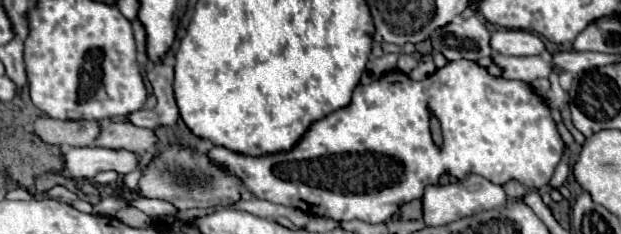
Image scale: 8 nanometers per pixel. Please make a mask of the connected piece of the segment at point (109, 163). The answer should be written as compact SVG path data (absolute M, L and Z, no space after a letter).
M99 145L91 147L73 147L65 151L65 169L61 175L75 179L91 179L101 171L117 171L121 175L137 169L137 155L127 149L107 149Z

